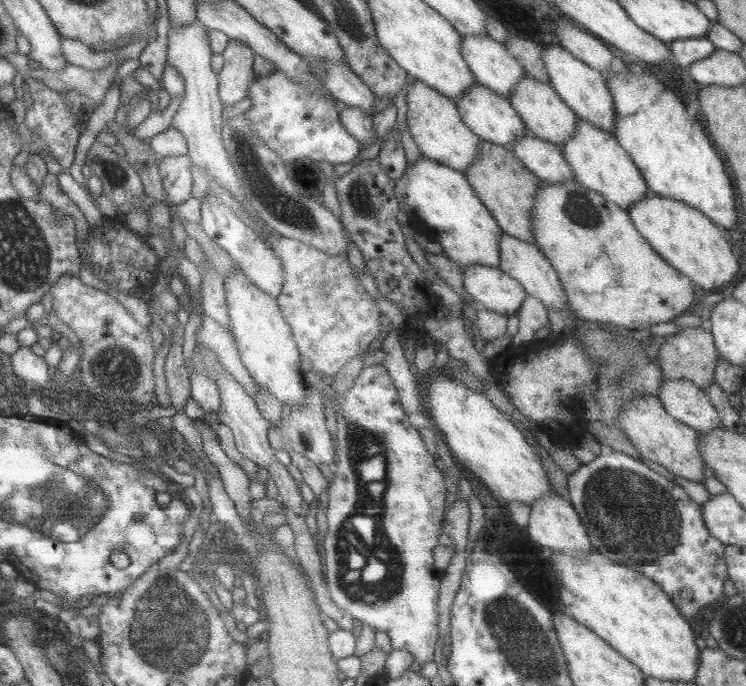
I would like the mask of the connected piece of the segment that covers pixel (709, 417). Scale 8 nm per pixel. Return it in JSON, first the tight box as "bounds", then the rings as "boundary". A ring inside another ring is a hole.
{"bounds":[658,379,723,433],"boundary":[[[685,379],[665,380],[658,399],[667,414],[698,433],[723,427],[722,420],[704,390]]]}

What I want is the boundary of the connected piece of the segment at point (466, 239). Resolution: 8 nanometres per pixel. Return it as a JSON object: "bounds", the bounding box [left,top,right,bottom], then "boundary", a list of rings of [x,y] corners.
{"bounds":[395,155,504,268],"boundary":[[[425,155],[412,166],[395,184],[402,208],[413,219],[426,222],[434,229],[443,253],[461,268],[472,264],[498,268],[502,260],[499,240],[504,233],[503,227],[476,194],[467,176]]]}

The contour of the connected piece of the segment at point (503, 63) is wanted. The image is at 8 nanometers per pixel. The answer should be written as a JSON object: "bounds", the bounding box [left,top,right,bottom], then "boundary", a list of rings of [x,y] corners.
{"bounds":[462,35,528,99],"boundary":[[[464,35],[462,53],[477,82],[508,99],[516,82],[528,75],[506,45],[488,35]]]}

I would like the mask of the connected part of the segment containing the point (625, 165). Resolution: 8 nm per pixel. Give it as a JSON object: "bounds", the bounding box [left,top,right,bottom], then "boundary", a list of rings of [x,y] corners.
{"bounds":[560,117,650,211],"boundary":[[[578,117],[574,134],[564,144],[560,144],[560,149],[563,150],[564,158],[571,166],[578,183],[600,193],[620,208],[628,211],[632,204],[648,196],[650,188],[628,152],[622,148],[614,134],[594,126],[592,122],[586,122]]]}

